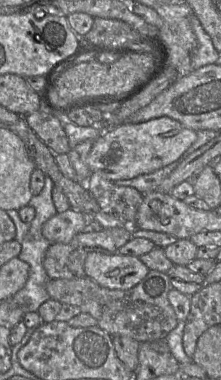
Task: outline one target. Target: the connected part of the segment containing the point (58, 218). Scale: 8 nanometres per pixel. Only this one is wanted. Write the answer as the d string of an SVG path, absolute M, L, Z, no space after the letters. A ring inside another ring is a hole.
M70 208L49 218L42 226L42 234L51 244L70 244L74 236L84 231L85 226L84 214Z

